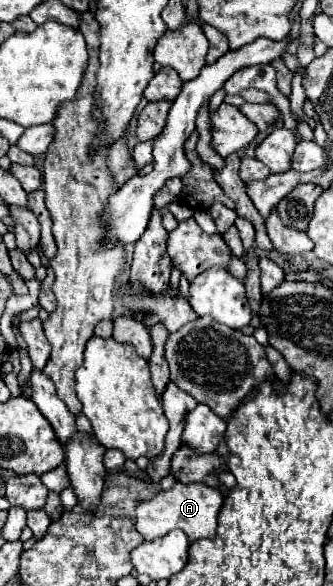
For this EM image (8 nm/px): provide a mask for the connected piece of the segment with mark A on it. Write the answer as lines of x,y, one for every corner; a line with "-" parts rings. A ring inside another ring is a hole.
175,483
171,491
161,491
157,497
151,501
143,501
137,505
137,531
147,539
153,541
161,535
167,535
173,529
181,529
187,533
189,541
197,539
213,539
217,535
217,515
223,503
221,491
207,487
203,483
193,483
193,485
183,485

